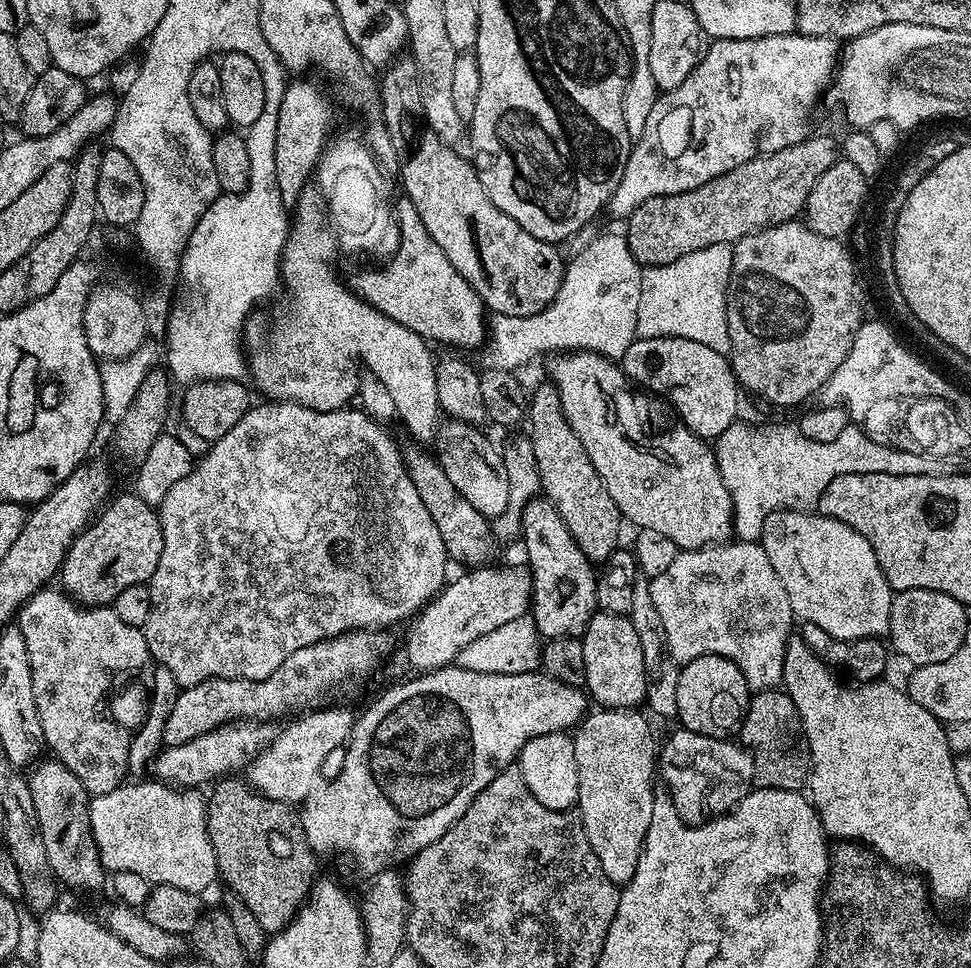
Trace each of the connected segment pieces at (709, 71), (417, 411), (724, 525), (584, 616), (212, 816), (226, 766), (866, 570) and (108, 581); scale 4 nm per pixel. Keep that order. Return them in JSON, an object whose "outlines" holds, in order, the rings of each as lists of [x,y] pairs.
{"outlines":[[[[793,34],[791,36],[759,36],[753,40],[712,40],[708,45],[706,54],[698,66],[674,90],[657,95],[654,102],[654,110],[650,110],[650,119],[646,122],[646,130],[642,130],[642,138],[634,141],[632,153],[626,162],[626,170],[622,170],[622,182],[618,182],[618,190],[608,200],[607,211],[613,212],[620,218],[627,218],[642,202],[646,202],[655,196],[669,196],[670,194],[682,194],[686,190],[694,190],[698,186],[706,186],[714,178],[742,166],[742,162],[750,162],[754,157],[765,152],[777,152],[783,148],[794,146],[802,142],[809,135],[808,115],[812,112],[815,104],[821,103],[822,97],[829,84],[834,79],[834,73],[838,67],[838,44],[830,36],[801,36]]],[[[303,188],[297,195],[296,204],[294,207],[294,215],[290,220],[290,227],[288,229],[288,240],[284,243],[284,256],[280,260],[280,274],[282,277],[283,287],[288,287],[288,305],[281,310],[276,316],[276,321],[272,324],[272,329],[267,332],[260,324],[249,323],[246,328],[246,364],[250,369],[250,380],[256,388],[261,392],[261,397],[267,398],[272,402],[287,402],[289,404],[301,404],[307,408],[313,408],[319,412],[339,412],[345,406],[351,405],[354,400],[354,386],[359,385],[362,367],[360,367],[360,360],[364,360],[364,368],[369,373],[376,376],[377,380],[382,382],[382,386],[386,386],[386,390],[390,390],[390,395],[394,397],[396,403],[396,414],[399,423],[404,423],[408,427],[416,442],[424,442],[420,440],[428,440],[428,442],[435,441],[436,429],[442,423],[442,411],[440,403],[438,402],[438,382],[436,381],[436,366],[437,361],[432,360],[432,352],[429,341],[422,339],[418,334],[414,334],[414,330],[410,330],[406,326],[402,326],[398,322],[394,322],[390,317],[387,317],[382,311],[378,311],[369,303],[359,298],[356,293],[352,291],[344,280],[340,281],[336,277],[336,272],[332,269],[332,263],[338,257],[338,249],[336,245],[336,235],[332,231],[331,218],[328,216],[328,204],[326,200],[320,200],[320,192],[316,192],[316,188]]],[[[570,352],[557,355],[553,360],[556,361],[552,364],[550,380],[558,390],[558,398],[562,398],[562,410],[566,414],[566,422],[570,422],[570,430],[574,430],[574,434],[578,434],[578,442],[582,442],[586,454],[590,454],[590,462],[594,462],[594,470],[598,470],[598,478],[602,478],[606,490],[610,490],[610,498],[614,498],[621,517],[627,523],[629,520],[630,523],[636,524],[637,529],[649,528],[655,530],[657,534],[664,535],[665,538],[670,538],[670,542],[674,542],[677,549],[680,550],[707,548],[709,544],[727,541],[733,535],[732,499],[730,498],[730,490],[726,490],[726,482],[722,482],[722,474],[718,470],[715,451],[686,427],[668,428],[668,420],[660,413],[659,406],[655,404],[657,401],[644,390],[636,390],[636,393],[632,393],[634,391],[633,385],[624,375],[623,367],[617,361],[599,356],[597,352]]],[[[534,498],[520,514],[524,552],[528,555],[526,567],[532,573],[532,603],[530,615],[541,637],[553,640],[574,636],[583,637],[590,618],[598,611],[596,606],[597,569],[582,554],[578,542],[566,530],[566,522],[547,498]]],[[[224,778],[215,785],[212,797],[207,797],[208,833],[214,846],[216,870],[221,881],[225,880],[232,889],[231,895],[237,896],[250,911],[265,933],[280,932],[296,916],[296,911],[311,897],[312,885],[318,879],[316,873],[317,853],[308,845],[304,836],[304,828],[300,825],[300,817],[293,805],[285,804],[283,800],[266,798],[256,791],[251,784],[243,779],[232,780]]],[[[233,722],[210,730],[182,746],[164,748],[150,765],[155,779],[173,786],[199,789],[207,780],[219,781],[227,777],[231,768],[243,769],[250,764],[256,753],[268,745],[274,735],[273,725],[268,722]]],[[[781,510],[771,512],[766,518],[758,543],[766,550],[774,574],[778,574],[782,581],[797,621],[818,626],[839,640],[887,637],[894,593],[882,574],[882,566],[878,566],[870,542],[866,542],[858,530],[846,526],[846,522],[838,522],[832,516],[821,516],[812,510]]],[[[129,494],[118,497],[107,508],[108,505],[68,547],[58,573],[59,583],[64,583],[63,591],[81,606],[108,606],[114,598],[118,598],[118,594],[122,594],[122,590],[126,590],[126,586],[147,584],[154,570],[158,570],[158,558],[162,558],[160,514],[153,505],[147,504],[141,496]]]]}

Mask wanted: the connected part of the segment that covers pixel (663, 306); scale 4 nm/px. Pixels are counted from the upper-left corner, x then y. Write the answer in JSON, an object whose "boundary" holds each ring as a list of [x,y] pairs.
{"boundary":[[[715,244],[694,250],[694,254],[686,254],[669,264],[645,267],[642,294],[638,294],[637,337],[690,338],[690,342],[702,342],[702,346],[710,346],[710,350],[731,353],[726,302],[732,277],[732,250],[733,245]]]}

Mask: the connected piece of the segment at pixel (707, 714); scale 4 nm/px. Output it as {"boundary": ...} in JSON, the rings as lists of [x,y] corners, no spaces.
{"boundary":[[[724,656],[694,658],[680,669],[675,719],[679,727],[694,734],[706,734],[723,740],[739,733],[749,699],[748,683],[734,661],[727,660]]]}

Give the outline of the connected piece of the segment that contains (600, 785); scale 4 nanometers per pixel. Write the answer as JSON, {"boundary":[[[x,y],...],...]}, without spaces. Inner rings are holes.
{"boundary":[[[605,708],[594,712],[585,715],[572,736],[574,758],[578,762],[578,815],[598,858],[598,866],[602,866],[606,878],[623,886],[634,878],[634,870],[638,870],[638,858],[642,854],[646,829],[650,827],[650,814],[654,811],[657,793],[652,789],[652,779],[655,781],[658,776],[658,740],[656,744],[648,725],[649,717],[643,711]]]}

